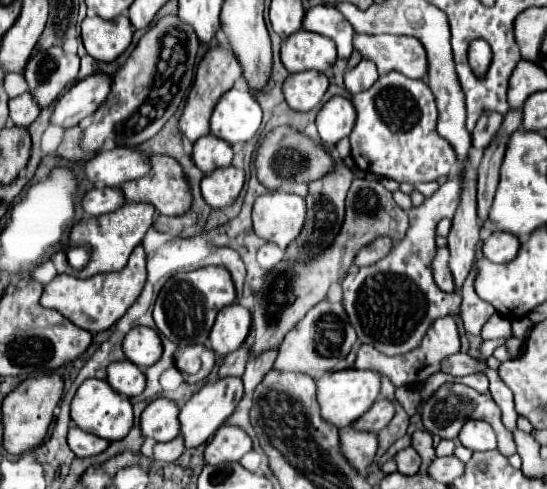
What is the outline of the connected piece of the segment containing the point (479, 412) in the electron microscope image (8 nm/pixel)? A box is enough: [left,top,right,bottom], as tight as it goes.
[422,383,516,457]

